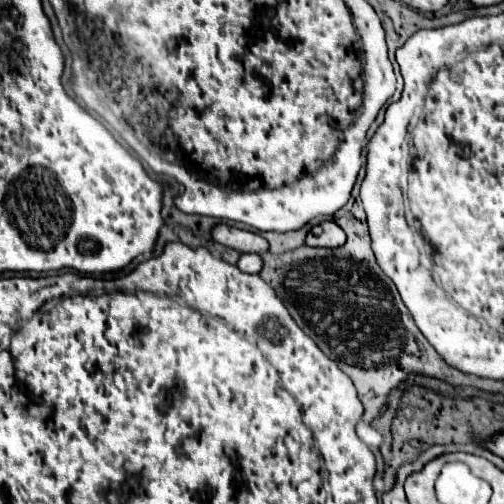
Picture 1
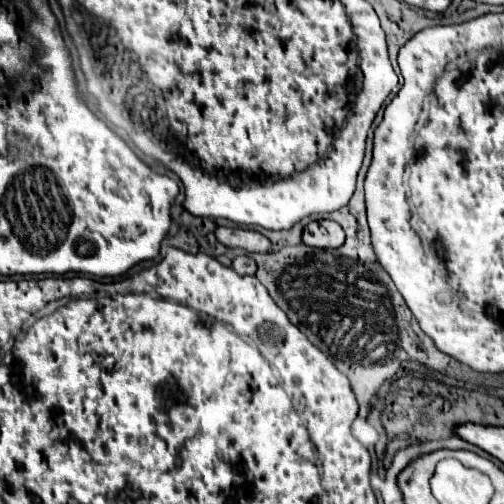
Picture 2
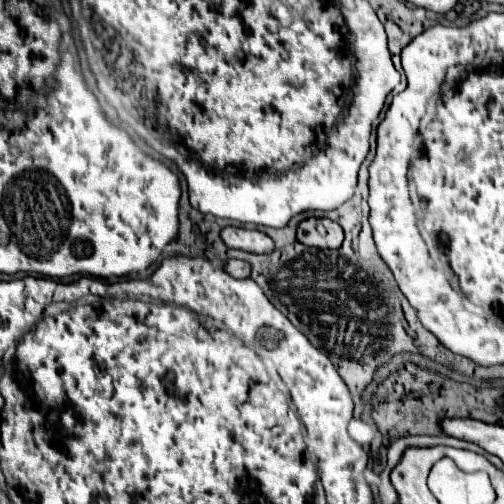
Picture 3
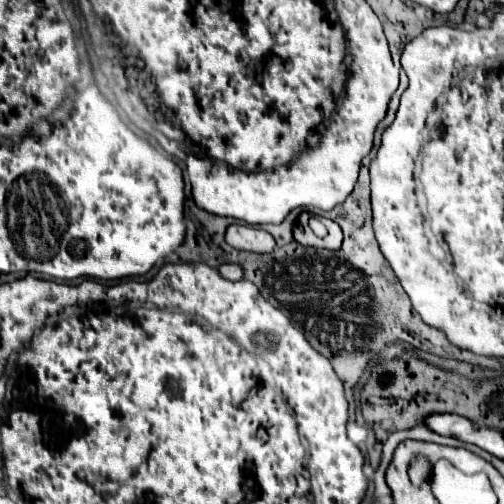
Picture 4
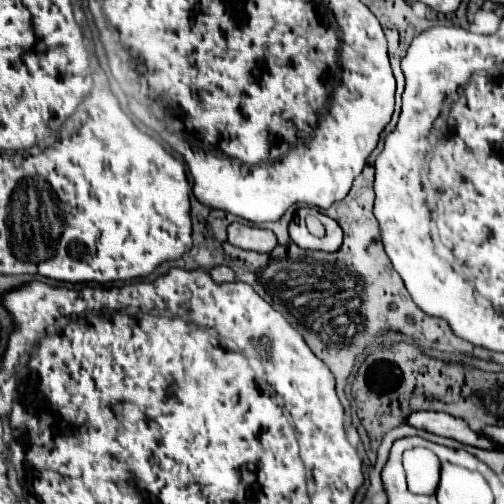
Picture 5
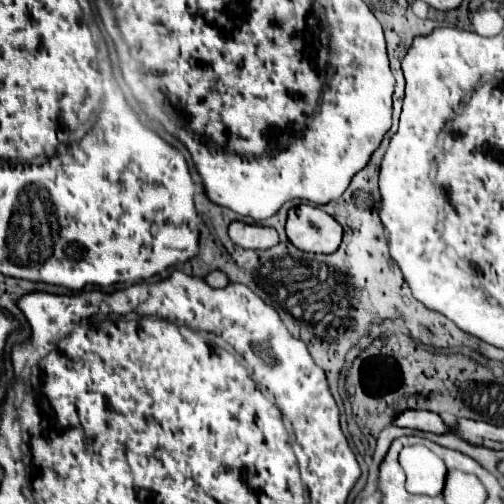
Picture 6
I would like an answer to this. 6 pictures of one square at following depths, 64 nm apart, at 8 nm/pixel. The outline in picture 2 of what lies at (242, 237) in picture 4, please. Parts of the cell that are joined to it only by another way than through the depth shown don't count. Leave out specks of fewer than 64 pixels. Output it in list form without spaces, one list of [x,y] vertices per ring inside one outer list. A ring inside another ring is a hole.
[[[220,226],[216,230],[216,238],[224,246],[242,248],[246,252],[270,252],[270,246],[272,246],[272,242],[264,234],[254,232],[254,230],[244,230],[244,228]]]

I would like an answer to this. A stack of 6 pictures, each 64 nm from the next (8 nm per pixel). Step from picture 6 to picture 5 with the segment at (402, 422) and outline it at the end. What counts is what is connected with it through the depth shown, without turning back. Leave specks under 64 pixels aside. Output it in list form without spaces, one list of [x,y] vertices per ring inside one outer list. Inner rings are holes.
[[[412,412],[412,416],[406,418],[406,424],[438,436],[456,438],[464,444],[476,444],[478,448],[492,448],[492,444],[488,444],[484,436],[476,436],[464,420],[456,420],[444,412]]]

